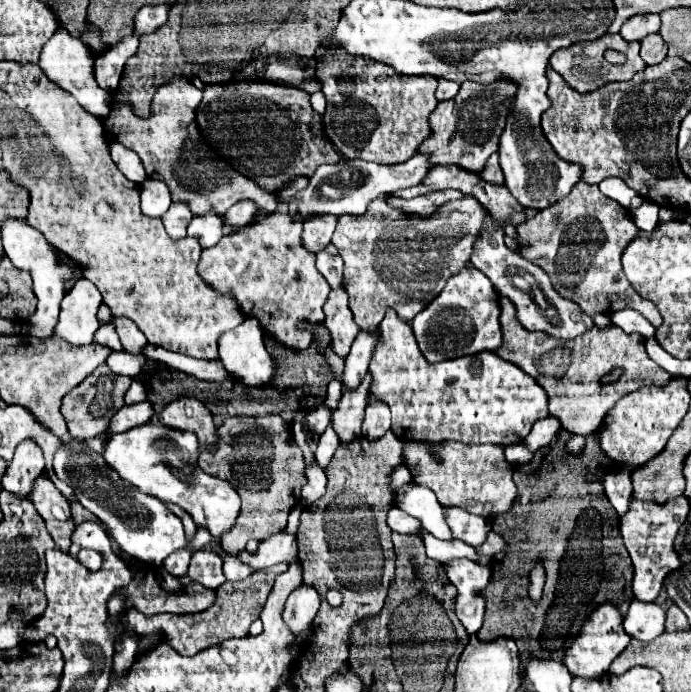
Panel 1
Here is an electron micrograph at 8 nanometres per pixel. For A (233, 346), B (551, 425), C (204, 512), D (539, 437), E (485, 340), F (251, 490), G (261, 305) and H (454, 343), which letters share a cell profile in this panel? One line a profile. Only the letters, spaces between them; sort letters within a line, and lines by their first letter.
A
B D
C
E H
F
G

